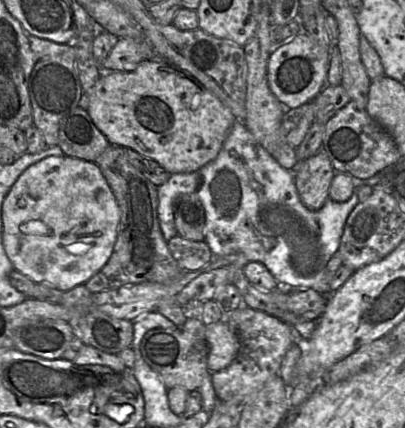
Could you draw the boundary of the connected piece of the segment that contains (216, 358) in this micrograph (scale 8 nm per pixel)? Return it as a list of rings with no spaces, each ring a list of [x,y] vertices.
[[[223,319],[206,326],[208,344],[208,368],[211,373],[227,368],[240,350],[236,331]]]

